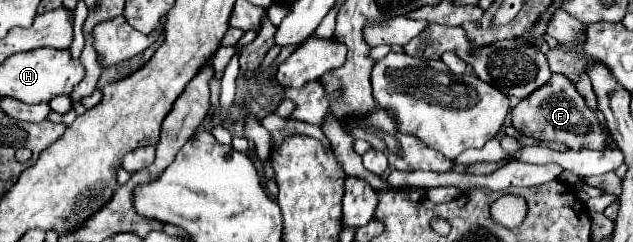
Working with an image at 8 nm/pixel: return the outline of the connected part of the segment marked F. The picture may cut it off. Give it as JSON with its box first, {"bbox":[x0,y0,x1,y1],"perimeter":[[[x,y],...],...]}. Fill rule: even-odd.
{"bbox":[512,73,610,149],"perimeter":[[[558,73],[514,107],[512,125],[528,137],[548,143],[560,141],[570,149],[606,149],[610,145],[610,135],[602,129],[596,113],[586,105],[586,99],[576,91],[572,81]]]}

